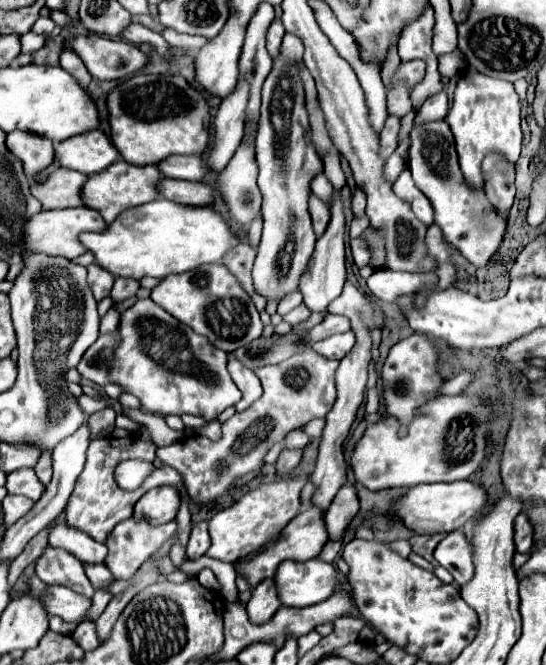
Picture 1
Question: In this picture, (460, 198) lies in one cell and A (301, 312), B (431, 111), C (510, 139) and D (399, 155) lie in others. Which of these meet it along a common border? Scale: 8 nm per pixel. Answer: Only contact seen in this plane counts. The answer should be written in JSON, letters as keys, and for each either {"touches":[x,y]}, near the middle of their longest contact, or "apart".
{"A":"apart","B":{"touches":[429,120]},"C":{"touches":[458,160]},"D":{"touches":[406,152]}}

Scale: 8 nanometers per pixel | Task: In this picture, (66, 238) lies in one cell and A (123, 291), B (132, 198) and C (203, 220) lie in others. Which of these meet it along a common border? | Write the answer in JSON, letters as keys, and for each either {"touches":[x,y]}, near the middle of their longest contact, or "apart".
{"A":"apart","B":{"touches":[97,211]},"C":{"touches":[90,231]}}

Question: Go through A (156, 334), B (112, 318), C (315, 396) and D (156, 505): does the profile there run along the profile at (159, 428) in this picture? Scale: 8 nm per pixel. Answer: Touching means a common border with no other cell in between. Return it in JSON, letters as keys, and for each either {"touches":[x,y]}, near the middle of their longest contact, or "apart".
{"A":{"touches":[151,413]},"B":"apart","C":{"touches":[171,443]},"D":"apart"}

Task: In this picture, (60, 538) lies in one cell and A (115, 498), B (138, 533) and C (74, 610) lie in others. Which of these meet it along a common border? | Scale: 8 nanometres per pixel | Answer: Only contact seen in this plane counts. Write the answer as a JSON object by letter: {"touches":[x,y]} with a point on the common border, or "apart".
{"A":{"touches":[84,531]},"B":{"touches":[107,551]},"C":"apart"}

